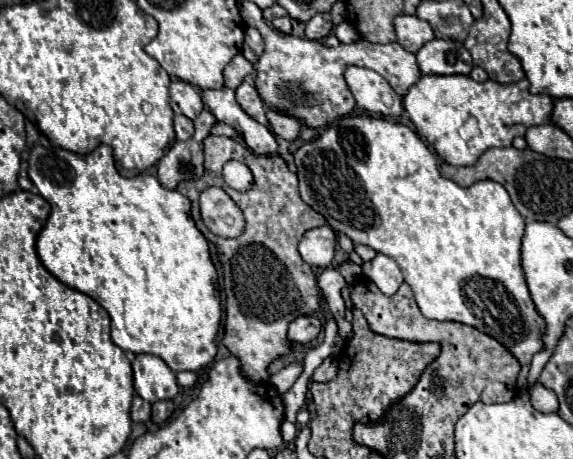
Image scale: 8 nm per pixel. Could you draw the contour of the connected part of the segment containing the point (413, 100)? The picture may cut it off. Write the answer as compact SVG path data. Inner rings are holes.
M422 75L402 103L418 135L436 149L442 161L456 167L474 165L486 149L512 145L512 139L524 137L528 127L548 123L554 109L550 95L532 95L528 91L528 79L500 85L490 79L476 83L468 75ZM468 117L478 119L480 135L466 141L458 135L458 129Z

